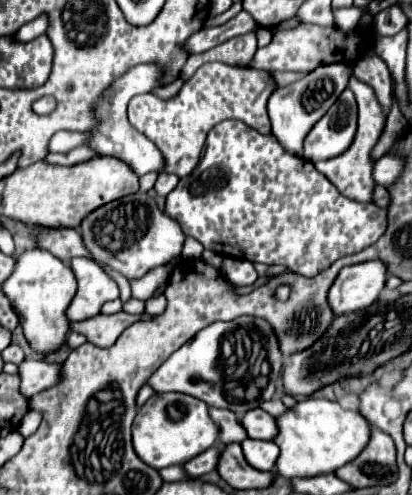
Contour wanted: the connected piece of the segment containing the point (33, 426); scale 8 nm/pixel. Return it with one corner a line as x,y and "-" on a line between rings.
30,411
30,415
26,415
26,417
22,419
22,425
20,425
18,431
20,431
24,437
28,437
28,435
32,435
32,433
38,429
40,421
42,421
42,413
40,413
40,411

